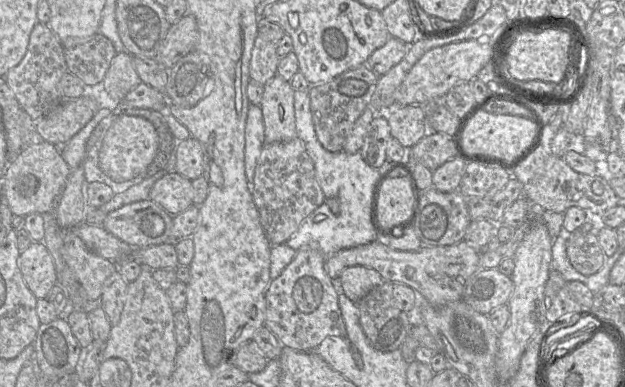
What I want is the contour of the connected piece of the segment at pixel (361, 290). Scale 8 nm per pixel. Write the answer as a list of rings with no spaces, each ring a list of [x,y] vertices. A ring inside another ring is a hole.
[[[362,265],[345,268],[340,276],[340,282],[345,295],[354,302],[359,301],[384,279],[375,270]]]

